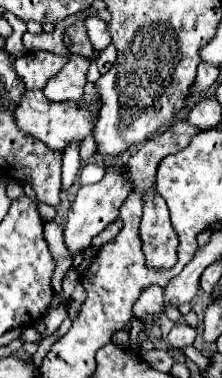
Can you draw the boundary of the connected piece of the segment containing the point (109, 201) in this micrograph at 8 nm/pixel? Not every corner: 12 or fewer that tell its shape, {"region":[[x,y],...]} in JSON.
{"region":[[108,167],[100,183],[80,187],[64,241],[72,257],[112,221],[130,187]]}

